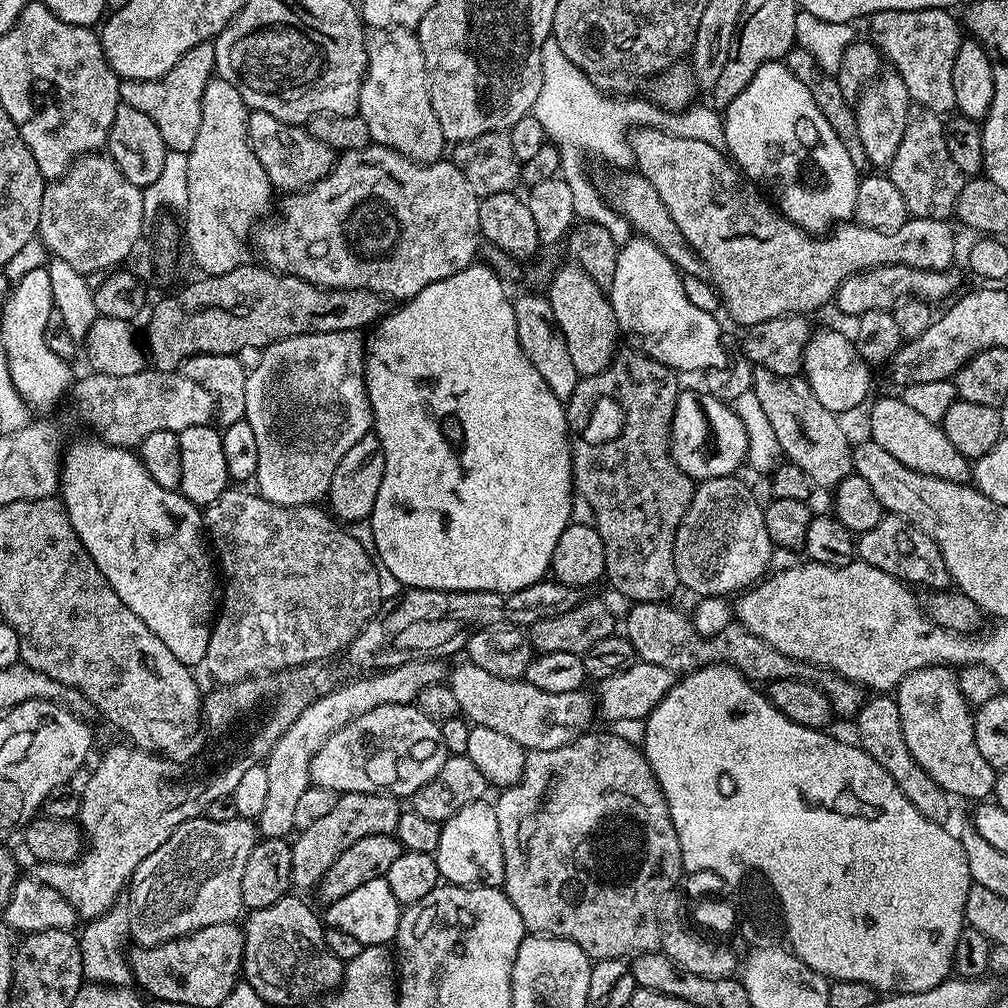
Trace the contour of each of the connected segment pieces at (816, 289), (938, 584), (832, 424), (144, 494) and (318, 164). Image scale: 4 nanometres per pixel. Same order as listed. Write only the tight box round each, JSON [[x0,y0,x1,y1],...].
[[630,127,956,329],[858,514,952,590],[752,368,853,490],[58,438,218,666],[248,111,337,194]]

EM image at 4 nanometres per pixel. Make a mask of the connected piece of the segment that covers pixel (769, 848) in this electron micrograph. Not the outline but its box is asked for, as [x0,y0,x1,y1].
[642,664,973,994]

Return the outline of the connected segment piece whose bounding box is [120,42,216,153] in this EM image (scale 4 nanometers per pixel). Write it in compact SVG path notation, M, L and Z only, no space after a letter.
M209 42L194 46L175 64L169 72L157 80L121 80L120 103L123 107L142 110L154 126L158 126L158 134L162 134L162 142L167 151L182 151L188 153L194 146L194 138L198 138L198 125L202 123L202 94L206 86L214 79L216 71L216 45Z

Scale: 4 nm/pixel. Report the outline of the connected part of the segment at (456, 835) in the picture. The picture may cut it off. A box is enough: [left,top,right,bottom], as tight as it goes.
[434,799,504,888]

